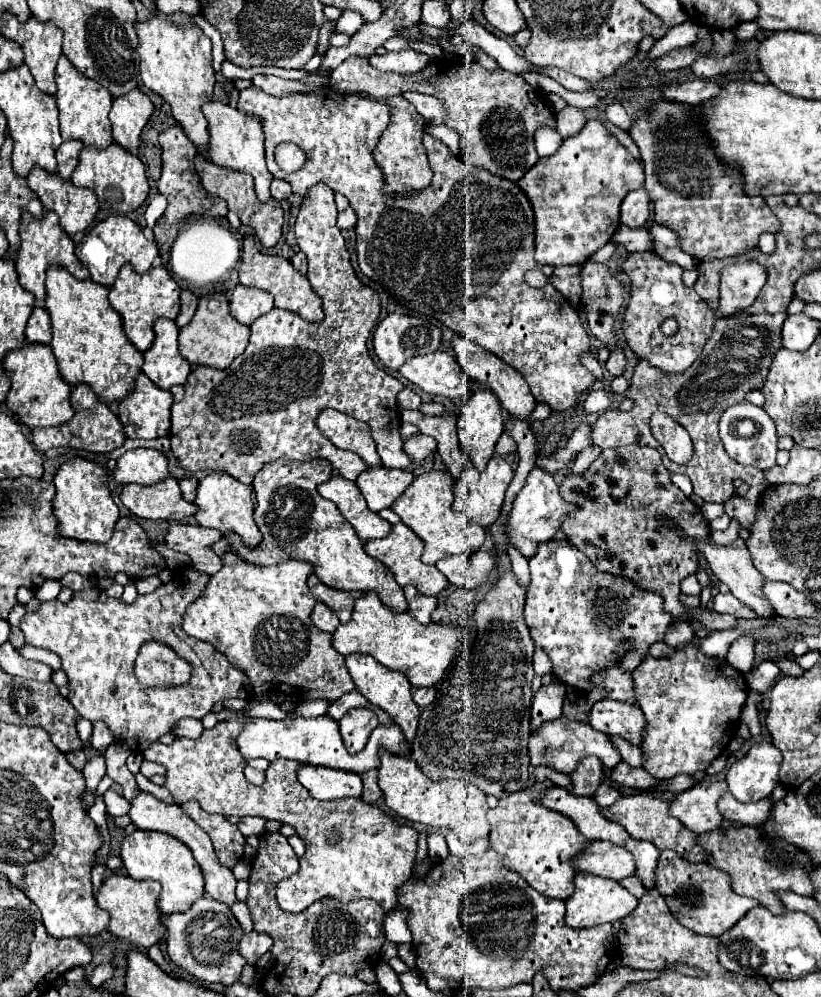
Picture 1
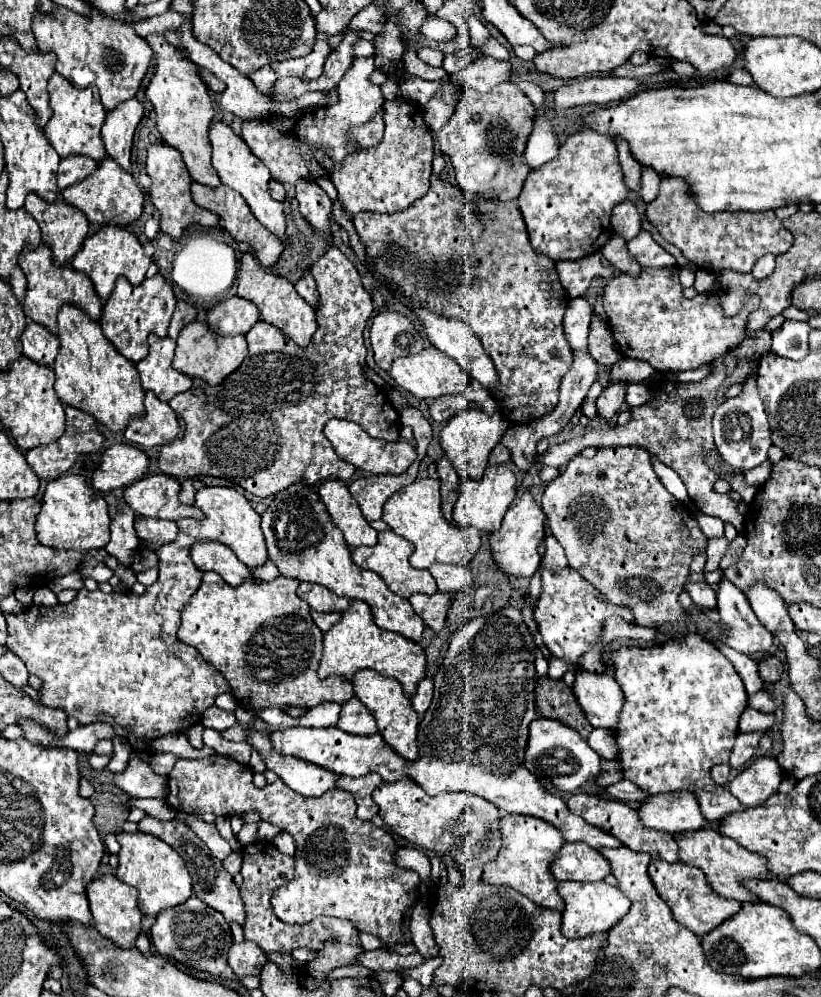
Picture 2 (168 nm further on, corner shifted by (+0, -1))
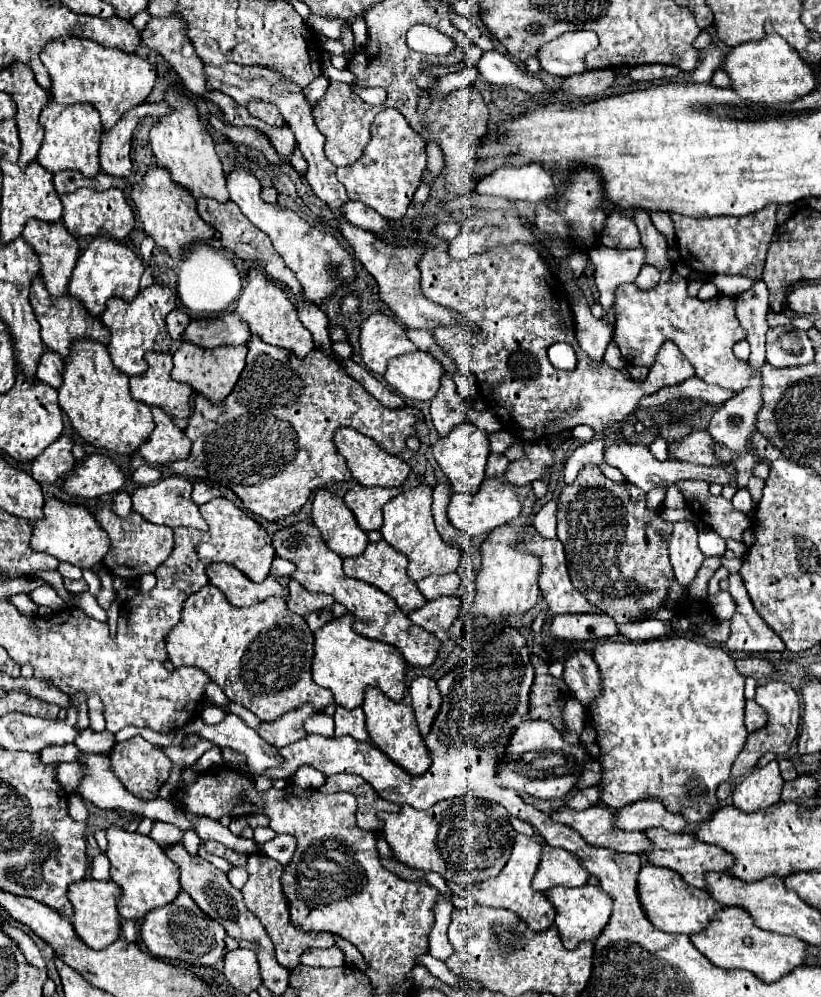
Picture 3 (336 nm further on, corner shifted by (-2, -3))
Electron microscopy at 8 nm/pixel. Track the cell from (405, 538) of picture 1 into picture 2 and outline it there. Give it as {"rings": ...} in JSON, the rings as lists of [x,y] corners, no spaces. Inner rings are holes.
{"rings":[[[388,529],[388,531],[378,533],[378,543],[376,543],[376,545],[354,549],[354,551],[352,551],[352,561],[354,561],[360,569],[368,569],[368,571],[378,573],[378,575],[386,581],[388,589],[394,591],[396,595],[404,597],[404,599],[408,599],[408,597],[414,595],[414,593],[428,593],[428,595],[436,593],[438,589],[436,589],[436,581],[432,579],[432,575],[430,575],[428,571],[420,571],[420,569],[410,567],[408,559],[410,559],[410,555],[412,555],[412,551],[414,551],[414,547],[412,547],[410,541],[402,539],[400,535],[396,535],[394,531]]]}

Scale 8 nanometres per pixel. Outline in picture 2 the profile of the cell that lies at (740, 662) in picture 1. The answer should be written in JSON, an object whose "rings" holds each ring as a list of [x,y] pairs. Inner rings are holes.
{"rings":[[[722,579],[718,589],[718,615],[726,625],[726,633],[720,637],[728,647],[740,653],[756,653],[772,645],[774,635],[758,621],[746,595],[728,579]]]}

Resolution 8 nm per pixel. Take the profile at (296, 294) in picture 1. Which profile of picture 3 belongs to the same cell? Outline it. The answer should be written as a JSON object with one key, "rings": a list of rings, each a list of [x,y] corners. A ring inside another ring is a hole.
{"rings":[[[250,269],[246,275],[246,287],[238,299],[236,311],[242,319],[246,319],[252,333],[260,335],[270,345],[290,349],[298,357],[304,357],[310,349],[314,349],[312,333],[302,325],[302,321],[298,321],[294,303],[288,299],[288,295],[278,285],[274,285],[266,275],[262,275],[256,269]]]}

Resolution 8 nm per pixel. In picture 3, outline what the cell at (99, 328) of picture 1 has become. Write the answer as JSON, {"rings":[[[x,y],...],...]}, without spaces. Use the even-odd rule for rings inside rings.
{"rings":[[[72,341],[70,355],[64,359],[58,403],[78,435],[96,447],[110,449],[120,455],[136,453],[138,445],[142,445],[154,429],[150,407],[130,397],[128,375],[114,367],[106,345],[98,341]]]}

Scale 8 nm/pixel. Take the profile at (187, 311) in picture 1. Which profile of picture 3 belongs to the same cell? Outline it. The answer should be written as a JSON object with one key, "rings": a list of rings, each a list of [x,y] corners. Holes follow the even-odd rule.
{"rings":[[[174,309],[174,311],[166,317],[166,327],[168,327],[168,333],[170,333],[172,341],[180,341],[180,339],[182,339],[188,323],[190,323],[190,317],[188,317],[182,309]]]}

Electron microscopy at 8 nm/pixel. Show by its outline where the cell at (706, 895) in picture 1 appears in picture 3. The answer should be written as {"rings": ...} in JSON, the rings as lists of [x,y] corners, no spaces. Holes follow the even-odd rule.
{"rings":[[[644,865],[640,869],[638,895],[640,895],[642,907],[646,909],[646,915],[650,917],[650,921],[664,933],[684,933],[684,935],[700,933],[706,929],[706,925],[712,921],[712,917],[726,907],[726,905],[714,901],[708,891],[688,885],[682,879],[682,875],[678,875],[676,871],[658,867],[658,865]]]}

